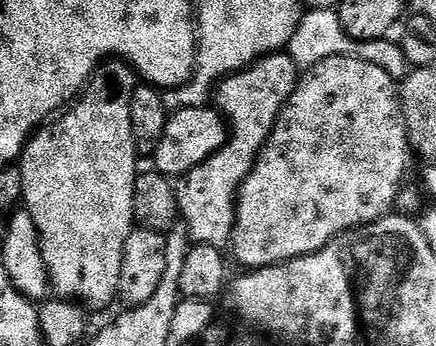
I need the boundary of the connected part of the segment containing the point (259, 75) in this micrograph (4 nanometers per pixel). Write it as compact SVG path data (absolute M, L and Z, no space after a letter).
M284 50L263 55L240 71L226 74L216 84L216 110L227 120L229 139L214 155L180 176L176 184L180 218L194 244L209 243L224 248L232 242L237 218L237 194L253 171L259 153L267 145L281 116L281 110L295 93L299 69Z

